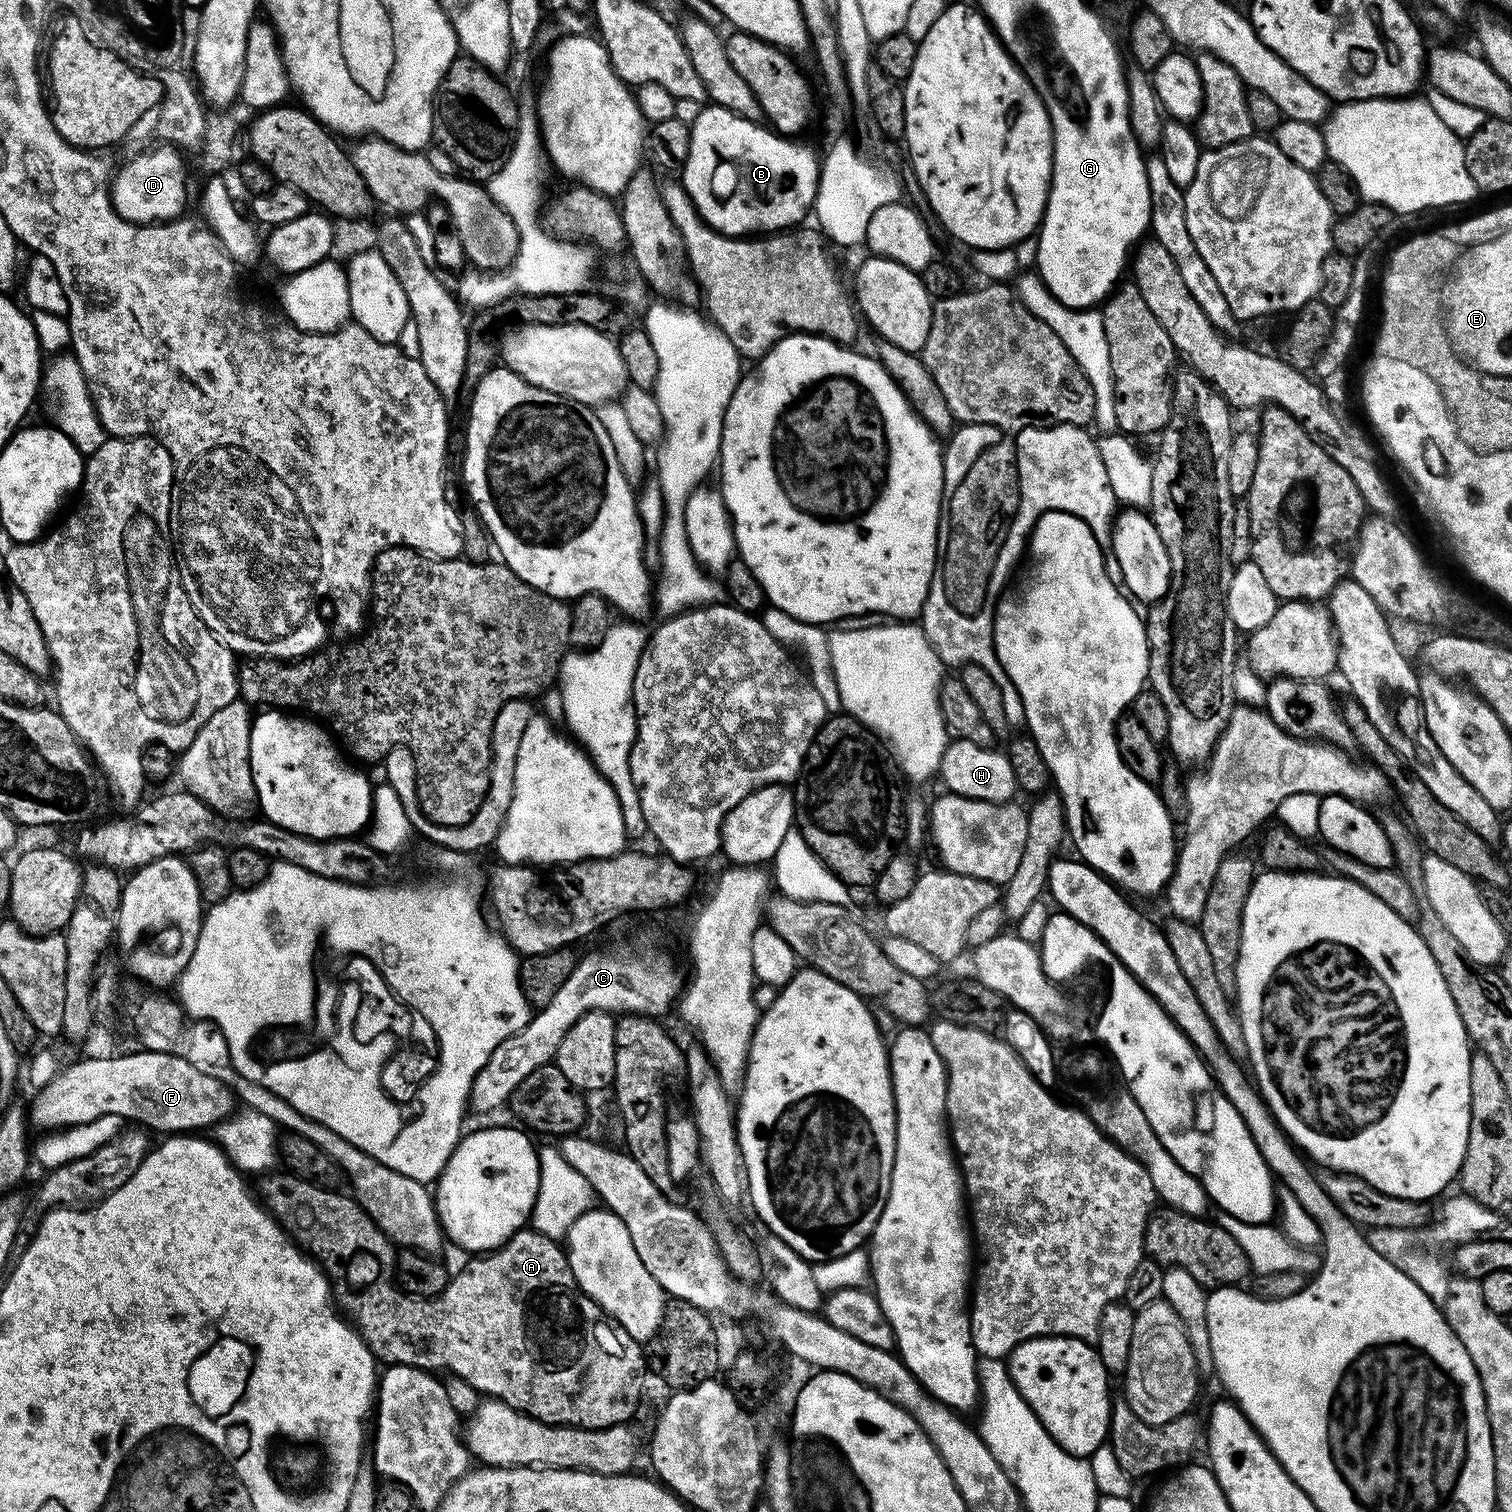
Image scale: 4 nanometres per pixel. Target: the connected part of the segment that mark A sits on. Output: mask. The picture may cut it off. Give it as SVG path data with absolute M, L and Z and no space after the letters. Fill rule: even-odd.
M273 1170L273 1171L271 1171L271 1172L269 1172L269 1173L267 1173L267 1174L264 1174L264 1175L261 1175L261 1176L260 1176L260 1177L259 1177L259 1180L260 1180L260 1192L259 1192L259 1188L258 1188L258 1196L259 1196L259 1199L260 1199L260 1200L261 1200L261 1201L262 1201L262 1203L263 1203L263 1205L264 1205L264 1207L265 1207L265 1208L267 1208L267 1209L268 1209L268 1211L269 1211L269 1212L271 1212L271 1214L272 1214L272 1216L273 1216L273 1218L275 1218L275 1220L276 1220L276 1221L278 1221L278 1222L279 1222L279 1224L280 1224L280 1226L281 1226L281 1228L283 1228L283 1229L284 1229L284 1231L285 1231L285 1232L287 1232L287 1233L288 1233L288 1235L289 1235L289 1237L291 1237L291 1239L293 1239L293 1240L295 1240L295 1241L296 1241L296 1243L297 1243L297 1245L298 1245L298 1247L299 1247L299 1249L300 1249L300 1251L301 1251L301 1252L303 1252L303 1253L305 1253L305 1254L311 1254L311 1255L312 1255L312 1256L313 1256L313 1257L314 1257L314 1259L315 1259L315 1261L316 1261L316 1263L317 1263L317 1264L319 1264L319 1265L320 1265L320 1267L321 1267L321 1269L322 1269L322 1271L323 1271L323 1273L324 1273L324 1275L325 1275L325 1276L327 1276L327 1278L328 1278L328 1283L329 1283L329 1285L330 1285L330 1287L331 1287L331 1290L332 1290L332 1294L333 1294L333 1297L334 1297L334 1303L335 1303L335 1305L336 1305L336 1307L337 1307L337 1309L339 1309L339 1311L340 1311L340 1312L341 1312L341 1313L343 1313L343 1315L344 1315L344 1316L345 1316L345 1317L347 1317L347 1319L348 1319L348 1320L349 1320L349 1321L351 1321L351 1323L352 1323L352 1324L353 1324L353 1325L356 1325L356 1326L360 1326L360 1323L362 1323L362 1322L363 1322L363 1320L364 1320L364 1328L363 1328L363 1327L362 1327L362 1335L363 1335L363 1338L364 1338L364 1340L365 1340L365 1341L366 1341L366 1342L367 1342L367 1346L368 1346L368 1348L369 1348L369 1350L371 1350L371 1352L372 1352L372 1354L373 1354L373 1356L375 1356L375 1357L376 1357L376 1359L377 1359L377 1361L378 1361L378 1362L379 1362L379 1363L382 1363L382 1364L383 1364L383 1365L386 1365L386 1366L391 1366L391 1365L393 1365L393 1364L404 1364L404 1365L410 1365L410 1366L412 1366L412 1367L414 1367L414 1368L420 1368L420 1369L422 1369L422 1370L424 1370L424 1371L429 1371L429 1372L431 1372L431 1373L433 1373L433 1374L440 1374L440 1371L443 1371L443 1372L442 1372L442 1373L444 1373L444 1374L447 1374L447 1375L449 1375L449 1376L457 1376L457 1377L458 1377L458 1378L462 1378L462 1379L464 1379L464 1380L465 1380L465 1381L466 1381L466 1383L469 1383L469 1384L470 1384L470 1386L472 1386L472 1387L473 1387L473 1388L474 1388L474 1390L475 1390L475 1391L476 1391L476 1392L478 1392L478 1393L479 1393L479 1394L483 1394L483 1395L484 1395L484 1396L485 1396L485 1397L488 1397L488 1398L491 1398L491 1399L494 1399L494 1400L501 1400L501 1401L502 1401L502 1402L506 1402L506 1403L507 1403L507 1404L509 1404L509 1405L510 1405L510 1406L511 1406L511 1408L516 1408L516 1409L518 1409L518 1411L519 1411L519 1412L525 1412L525 1414L526 1414L526 1415L527 1415L527 1416L532 1416L532 1417L533 1417L533 1418L534 1418L534 1419L535 1419L535 1420L541 1420L541 1421L542 1421L542 1422L546 1422L546 1423L547 1423L547 1424L565 1424L565 1425L566 1425L566 1427L567 1427L567 1428L613 1428L613 1426L614 1426L614 1425L615 1425L615 1424L628 1424L628 1423L629 1423L629 1421L631 1421L631 1419L630 1419L630 1418L631 1418L631 1416L632 1416L632 1415L634 1415L634 1414L635 1414L635 1412L636 1412L636 1407L638 1407L638 1406L639 1406L639 1404L640 1404L640 1395L642 1395L642 1394L643 1394L643 1392L644 1392L644 1372L645 1372L645 1373L646 1373L646 1352L645 1352L645 1349L644 1349L644 1348L643 1348L643 1347L642 1347L642 1344L641 1344L641 1341L638 1341L638 1340L635 1340L635 1339L634 1339L634 1338L630 1338L630 1334L626 1334L626 1330L625 1330L625 1329L624 1329L624 1328L621 1328L621 1327L617 1327L617 1325L616 1325L616 1324L615 1324L615 1323L613 1323L613 1321L612 1321L612 1320L611 1320L611 1319L608 1319L608 1318L605 1318L605 1316L606 1316L606 1314L605 1314L605 1313L604 1313L604 1312L603 1312L603 1311L602 1311L602 1309L601 1309L601 1308L600 1308L600 1307L598 1307L598 1305L596 1305L596 1304L595 1304L595 1302L594 1302L594 1301L593 1301L593 1300L592 1300L592 1299L591 1299L591 1298L590 1298L590 1297L588 1297L588 1296L587 1296L587 1295L586 1295L586 1293L584 1293L584 1292L583 1292L583 1290L581 1290L581 1289L580 1289L580 1287L579 1287L579 1286L578 1286L578 1282L577 1282L577 1281L576 1281L576 1279L575 1279L575 1278L574 1278L574 1274L573 1274L573 1273L572 1273L572 1271L571 1271L571 1270L570 1270L570 1266L569 1266L569 1265L568 1265L568 1254L567 1254L567 1251L565 1251L565 1249L564 1249L564 1248L563 1248L563 1247L561 1247L561 1245L560 1245L560 1244L559 1244L559 1243L557 1243L557 1241L554 1241L554 1240L552 1240L552 1239L551 1239L551 1238L549 1238L549 1237L548 1237L548 1236L547 1236L547 1235L546 1235L546 1234L542 1234L542 1233L541 1233L541 1232L537 1232L537 1231L536 1231L536 1229L535 1229L535 1228L533 1228L533 1227L531 1227L531 1226L525 1226L525 1227L523 1227L523 1228L521 1228L521 1229L520 1229L520 1231L519 1231L519 1232L516 1232L516 1233L515 1233L515 1234L514 1234L514 1235L512 1235L512 1236L511 1236L511 1238L509 1238L509 1239L508 1239L508 1240L507 1240L507 1242L505 1242L505 1243L504 1243L504 1244L503 1244L503 1245L502 1245L502 1246L501 1246L501 1248L495 1248L495 1249L494 1249L494 1250L493 1250L493 1252L486 1252L486 1253L483 1253L483 1254L476 1254L476 1255L473 1255L473 1256L472 1256L472 1257L471 1257L471 1259L469 1259L469 1260L472 1260L472 1261L470 1261L470 1262L469 1262L469 1264L468 1264L468 1265L466 1265L466 1266L465 1266L465 1268L464 1268L464 1269L462 1269L462 1270L461 1270L461 1272L460 1272L460 1273L458 1273L458 1274L457 1274L457 1276L456 1276L456 1273L455 1273L455 1275L453 1275L453 1276L452 1276L452 1277L451 1277L451 1279L449 1279L449 1281L448 1281L448 1285L446 1285L446 1286L445 1286L445 1290L444 1290L444 1292L443 1292L443 1293L441 1293L441 1294L440 1294L440 1295L438 1295L438 1296L435 1296L435 1297L433 1297L433 1298L432 1298L432 1299L429 1299L429 1300L423 1300L423 1299L416 1299L416 1298L414 1298L414 1297L412 1297L412 1296L410 1296L410 1295L407 1295L407 1294L406 1294L406 1293L405 1293L405 1292L403 1292L403 1291L402 1291L402 1289L400 1289L400 1288L399 1288L399 1287L398 1287L398 1286L397 1286L397 1284L396 1284L396 1282L395 1282L395 1281L394 1281L394 1278L393 1278L393 1275L392 1275L392 1274L391 1274L391 1273L390 1273L390 1272L389 1272L389 1271L388 1271L388 1273L387 1273L387 1272L386 1272L386 1271L384 1271L384 1266L388 1266L388 1268L390 1268L390 1267L393 1267L393 1266L394 1266L394 1265L395 1265L395 1257L396 1257L396 1248L395 1248L395 1245L394 1245L394 1244L393 1244L393 1243L392 1243L392 1241L390 1241L390 1239L389 1239L389 1237L387 1237L387 1235L385 1235L385 1233L383 1233L383 1231L381 1231L381 1229L380 1229L380 1228L379 1228L379 1227L378 1227L378 1226L377 1226L377 1225L376 1225L376 1224L375 1224L375 1222L374 1222L374 1221L373 1221L373 1219L371 1219L371 1217L369 1217L369 1216L368 1216L368 1215L367 1215L367 1213L365 1213L365 1212L364 1212L364 1208L363 1208L363 1206L361 1206L361 1205L360 1205L360 1204L359 1204L359 1202L358 1202L358 1201L357 1201L357 1200L356 1200L356 1199L355 1199L355 1198L353 1198L353 1197L352 1197L352 1196L351 1196L351 1195L348 1195L348 1194L347 1194L347 1196L343 1196L343 1194L342 1194L342 1193L340 1193L340 1190L333 1190L333 1189L330 1189L330 1188L323 1188L323 1187L322 1187L322 1186L321 1186L321 1185L316 1185L316 1184L311 1184L311 1182L310 1182L310 1181L306 1181L306 1180L304 1180L304 1179L303 1179L303 1178L302 1178L302 1177L300 1177L300 1176L298 1176L298 1175L293 1175L293 1174L292 1174L292 1172L290 1172L290 1171L288 1171L288 1170ZM599 1324L600 1324L600 1344L599 1344L599 1342L598 1342L598 1341L596 1341L596 1327L598 1327L598 1326L599 1326Z

